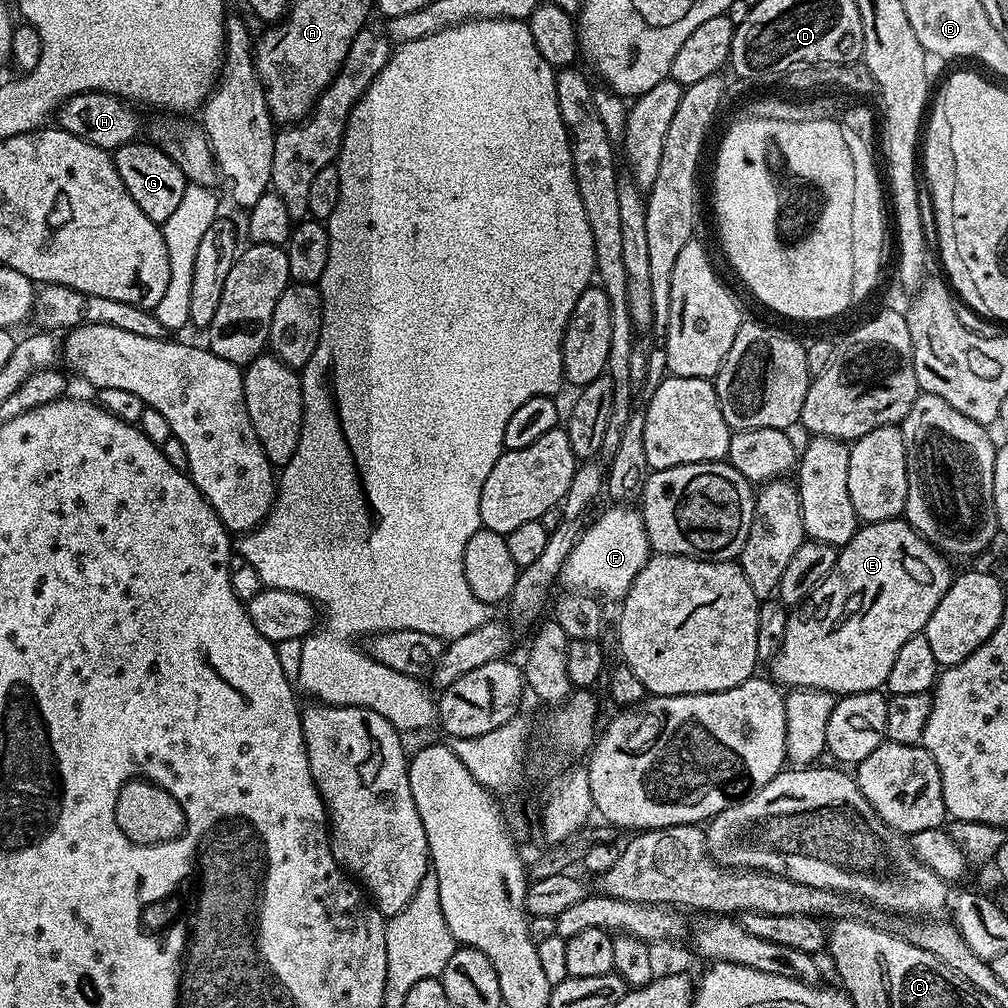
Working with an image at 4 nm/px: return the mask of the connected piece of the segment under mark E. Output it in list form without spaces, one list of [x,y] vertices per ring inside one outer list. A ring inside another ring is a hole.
[[[903,518],[883,520],[873,524],[861,523],[855,534],[850,538],[850,542],[846,542],[837,551],[834,566],[826,574],[824,581],[804,601],[795,605],[794,611],[789,615],[786,622],[786,638],[782,638],[782,650],[778,650],[778,654],[770,662],[770,668],[772,668],[771,679],[777,685],[788,690],[793,688],[817,688],[818,690],[831,692],[837,697],[849,696],[855,692],[874,692],[883,689],[890,678],[890,669],[894,667],[894,658],[898,658],[898,650],[902,650],[902,646],[906,646],[906,642],[910,642],[910,638],[923,633],[930,614],[934,614],[934,606],[938,606],[938,602],[942,602],[946,590],[952,585],[954,571],[952,572],[952,568],[948,564],[951,564],[949,557],[938,551],[933,544],[923,540],[908,525],[908,521]]]

